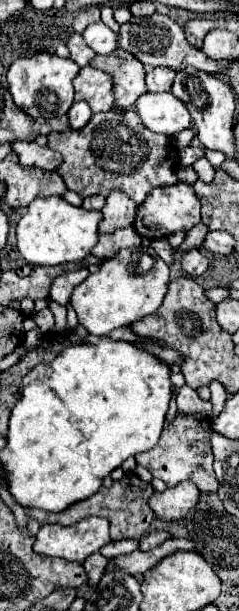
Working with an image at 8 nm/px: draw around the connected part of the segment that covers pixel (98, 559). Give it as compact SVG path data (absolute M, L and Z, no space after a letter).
M99 553L89 555L89 557L85 559L83 567L85 567L85 573L87 573L87 577L89 577L87 585L89 585L91 589L95 589L95 587L97 587L99 579L101 579L101 575L103 575L103 571L105 571L105 565L107 565L107 559L105 559L105 557L101 557Z

